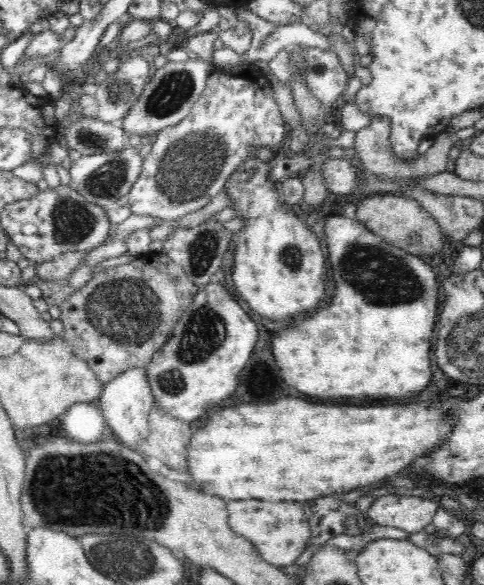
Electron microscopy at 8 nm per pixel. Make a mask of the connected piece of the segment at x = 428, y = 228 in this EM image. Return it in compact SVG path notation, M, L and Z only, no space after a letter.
M394 194L363 196L356 210L357 220L372 233L397 249L418 257L432 257L443 248L442 228L430 214L413 198Z

